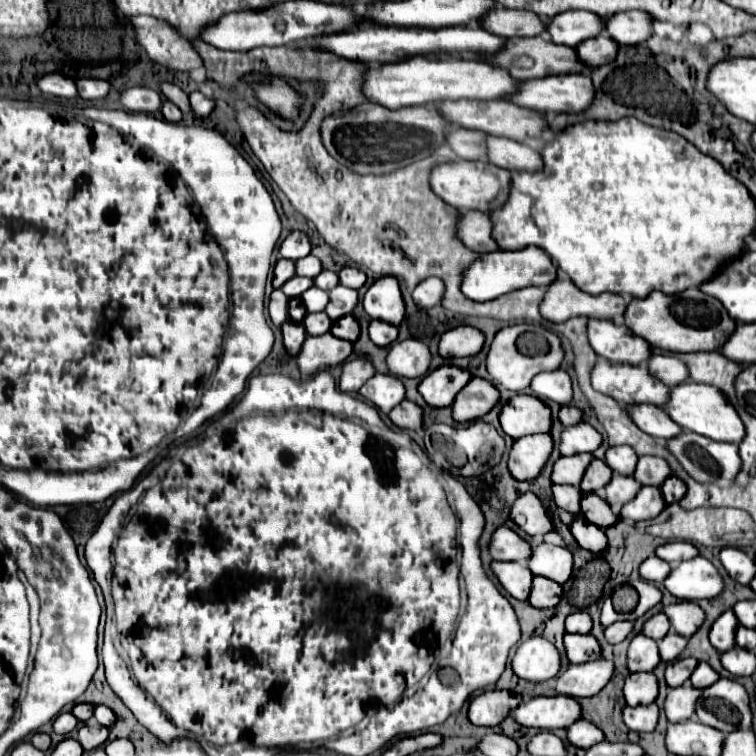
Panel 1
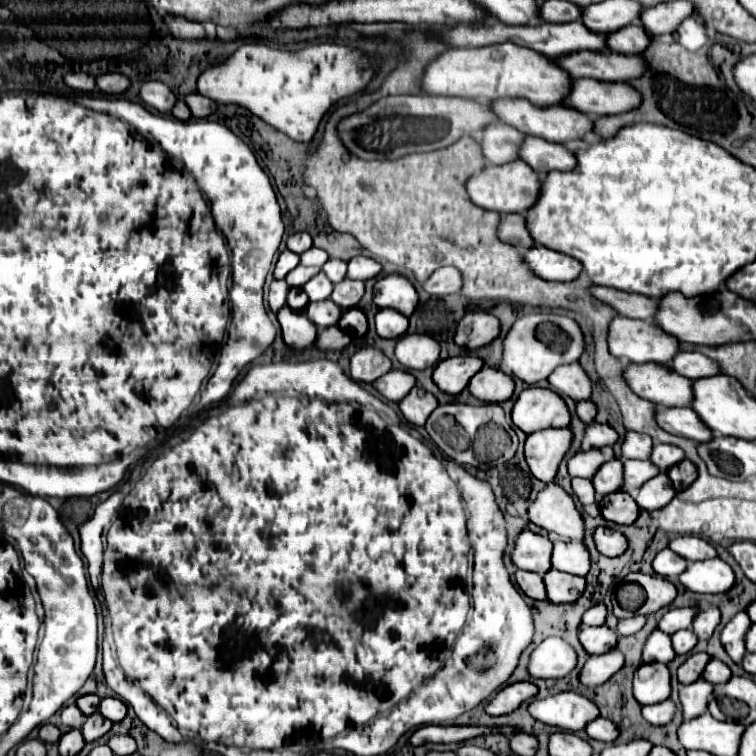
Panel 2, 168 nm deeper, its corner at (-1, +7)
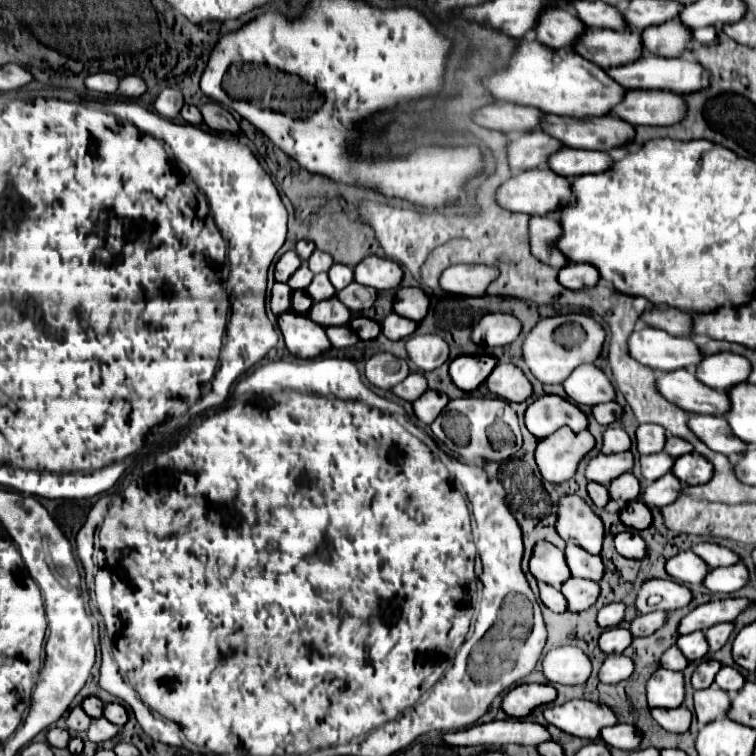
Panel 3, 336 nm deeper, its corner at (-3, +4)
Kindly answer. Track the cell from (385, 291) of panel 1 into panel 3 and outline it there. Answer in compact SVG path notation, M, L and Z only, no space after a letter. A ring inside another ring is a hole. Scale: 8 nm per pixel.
M398 288L396 296L394 296L394 312L410 318L414 322L420 322L426 312L428 312L428 296L424 290L420 288Z

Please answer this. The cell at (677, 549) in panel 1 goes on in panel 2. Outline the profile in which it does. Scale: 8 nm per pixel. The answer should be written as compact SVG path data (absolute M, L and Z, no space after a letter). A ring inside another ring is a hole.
M684 535L684 537L676 537L674 541L670 541L668 545L674 553L682 555L688 561L698 561L698 559L708 559L708 557L716 557L716 549L704 541L698 539L694 535Z

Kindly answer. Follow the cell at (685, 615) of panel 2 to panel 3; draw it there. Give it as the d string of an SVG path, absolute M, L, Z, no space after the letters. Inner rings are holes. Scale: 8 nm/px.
M726 598L726 600L710 600L680 620L678 634L692 634L696 630L708 630L716 622L732 622L740 610L748 606L746 600Z

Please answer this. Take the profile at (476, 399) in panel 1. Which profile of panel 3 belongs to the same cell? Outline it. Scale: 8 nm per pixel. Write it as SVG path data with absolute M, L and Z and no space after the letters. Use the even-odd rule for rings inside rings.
M498 364L486 378L486 386L506 402L524 402L532 394L530 382L514 364Z

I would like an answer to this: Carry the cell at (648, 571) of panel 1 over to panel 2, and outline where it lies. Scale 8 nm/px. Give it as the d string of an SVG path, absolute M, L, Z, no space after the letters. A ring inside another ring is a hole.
M662 549L656 559L654 559L654 571L662 577L678 577L682 575L682 569L686 569L686 559L680 557L678 553L674 553L672 549Z

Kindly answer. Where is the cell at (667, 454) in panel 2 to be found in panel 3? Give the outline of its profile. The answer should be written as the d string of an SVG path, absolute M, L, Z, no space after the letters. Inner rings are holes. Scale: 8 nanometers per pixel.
M666 438L666 444L664 444L664 452L666 454L670 454L674 460L676 458L680 458L680 456L684 456L684 454L688 454L688 452L692 452L692 444L688 444L688 442L684 442L684 440L680 440L680 438Z

